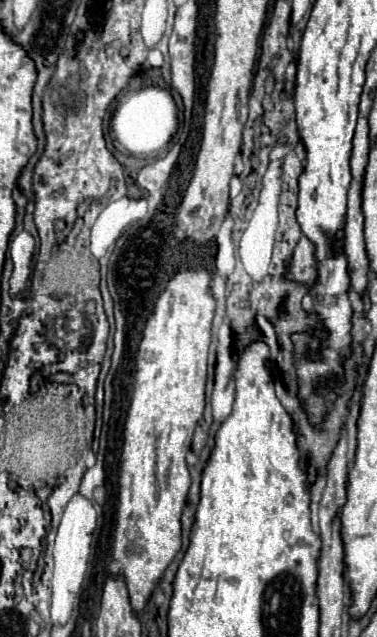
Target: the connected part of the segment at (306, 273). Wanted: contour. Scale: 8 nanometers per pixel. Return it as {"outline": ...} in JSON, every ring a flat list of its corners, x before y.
{"outline":[[301,237,289,265,291,265,291,271,287,277,299,283,313,283,317,277,317,257,313,257,313,241,309,241,307,237]]}

